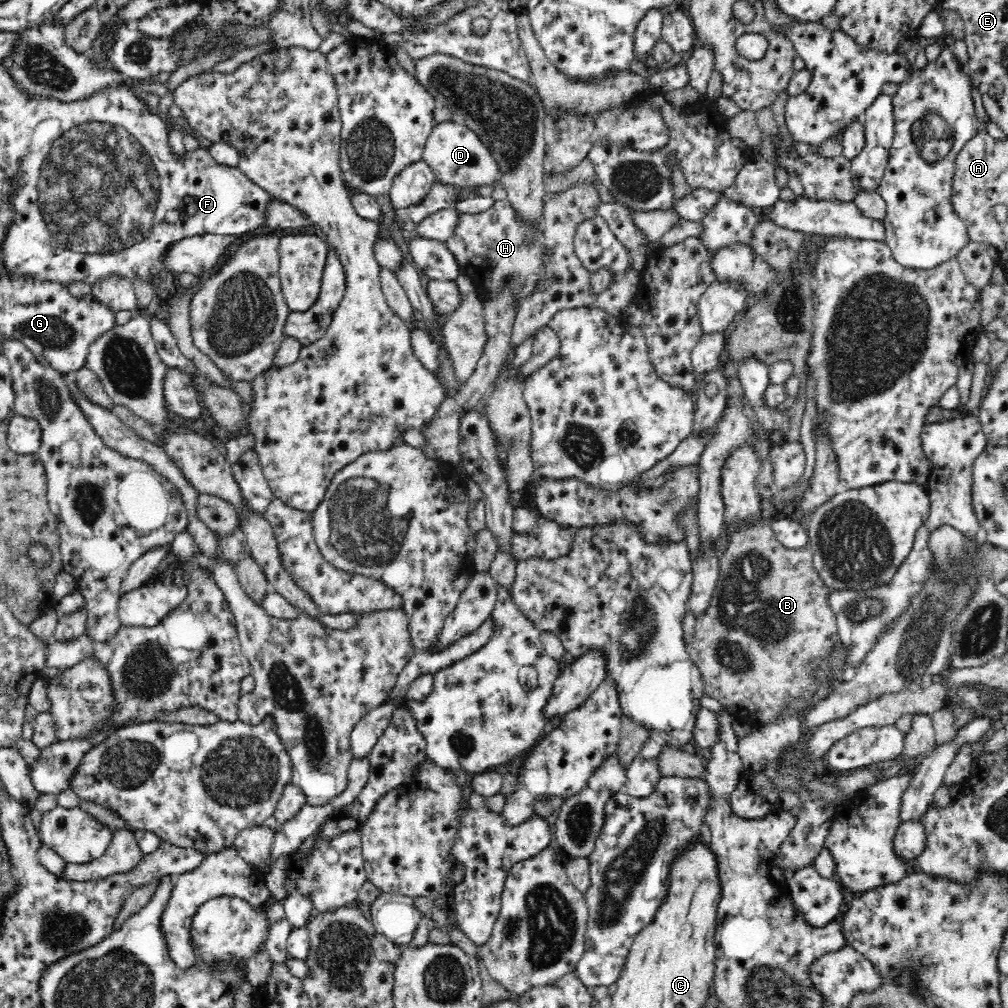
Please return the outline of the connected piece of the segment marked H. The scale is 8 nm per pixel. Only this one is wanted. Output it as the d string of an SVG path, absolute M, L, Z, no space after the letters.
M508 198L494 199L486 210L478 213L459 214L458 226L445 243L459 264L459 274L471 278L482 303L490 302L494 296L500 300L498 296L507 286L507 292L513 298L513 312L517 312L522 302L538 294L540 278L544 276L546 260L549 260L542 220L530 223L522 219Z

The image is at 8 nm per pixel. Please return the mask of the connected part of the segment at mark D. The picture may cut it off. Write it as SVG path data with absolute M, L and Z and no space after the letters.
M453 121L434 126L424 148L423 161L432 167L437 180L448 186L465 189L499 181L498 164L485 142L470 127Z

